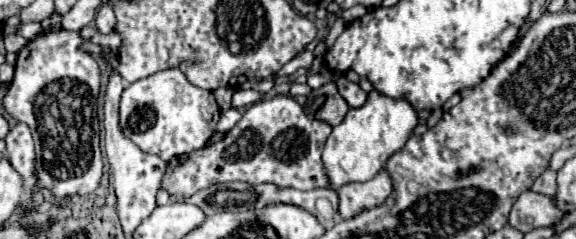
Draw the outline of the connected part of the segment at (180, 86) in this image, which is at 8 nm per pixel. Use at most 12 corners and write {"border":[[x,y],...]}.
{"border":[[178,68],[124,90],[122,132],[168,162],[206,146],[220,108]]}

